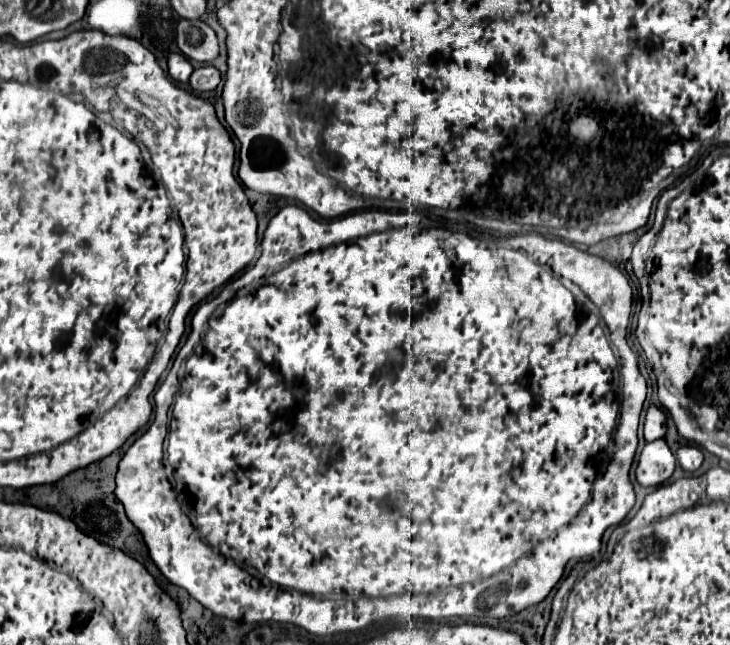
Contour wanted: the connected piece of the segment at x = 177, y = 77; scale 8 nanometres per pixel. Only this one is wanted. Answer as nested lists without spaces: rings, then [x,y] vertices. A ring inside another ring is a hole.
[[[172,53],[172,55],[168,57],[168,73],[170,73],[170,77],[172,77],[174,81],[186,83],[188,77],[192,75],[192,69],[194,69],[194,67],[190,65],[188,59],[184,59],[184,55]]]

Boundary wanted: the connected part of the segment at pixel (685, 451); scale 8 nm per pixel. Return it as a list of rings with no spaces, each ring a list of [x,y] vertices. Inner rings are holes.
[[[694,445],[680,447],[678,453],[676,453],[676,457],[678,457],[678,463],[680,463],[680,467],[684,471],[696,471],[702,465],[702,461],[704,461],[702,451],[698,447],[694,447]]]

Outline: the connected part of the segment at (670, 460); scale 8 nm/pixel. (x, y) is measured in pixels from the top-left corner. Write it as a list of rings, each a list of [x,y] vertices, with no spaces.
[[[664,439],[646,443],[636,467],[636,479],[642,487],[662,485],[674,473],[676,459]]]

